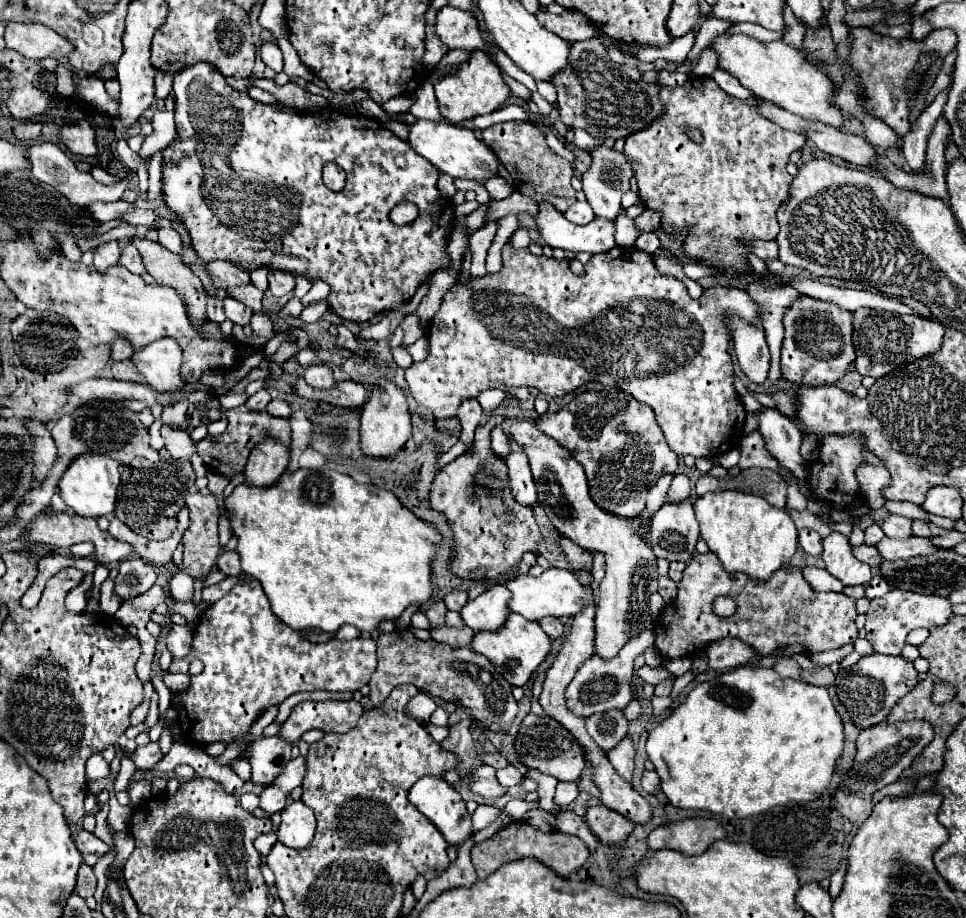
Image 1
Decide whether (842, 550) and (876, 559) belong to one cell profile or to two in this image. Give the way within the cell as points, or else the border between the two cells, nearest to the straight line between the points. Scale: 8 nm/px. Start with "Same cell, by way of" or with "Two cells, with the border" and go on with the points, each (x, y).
Two cells, with the border (853, 546), (852, 551), (854, 557), (862, 561), (862, 563), (867, 563), (868, 565), (870, 565), (871, 570), (874, 571)

